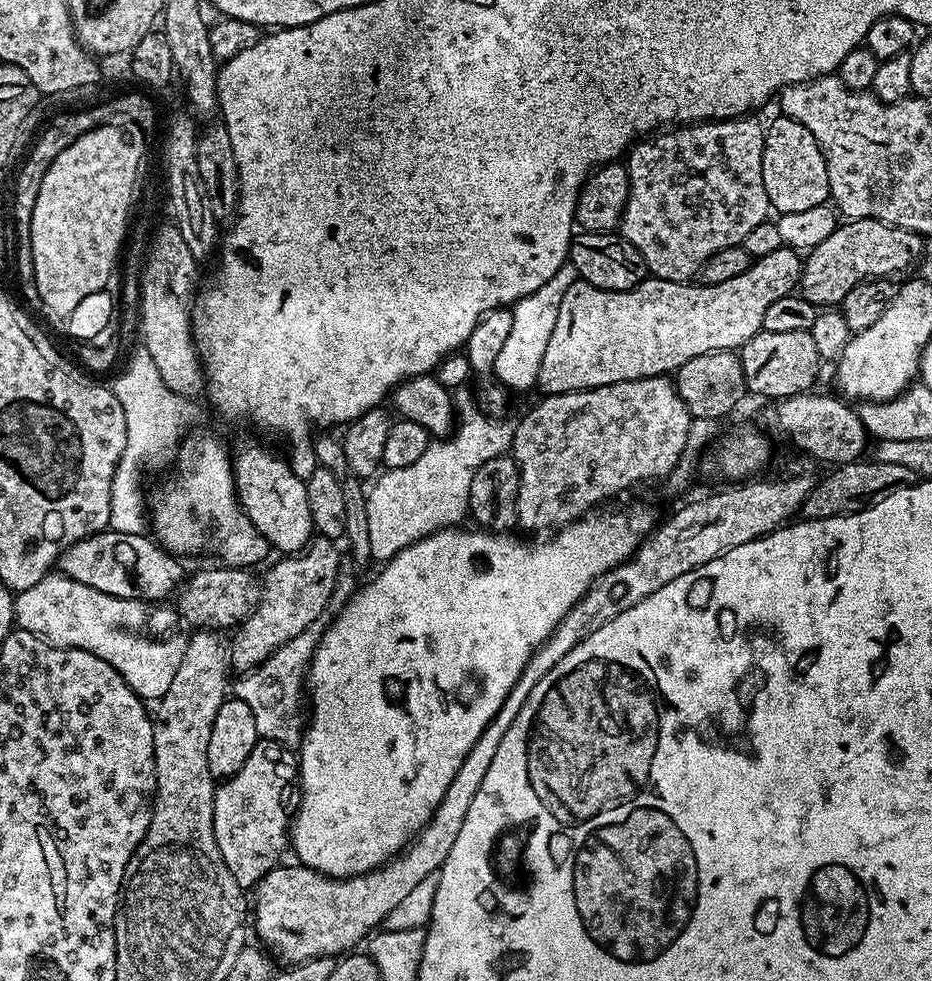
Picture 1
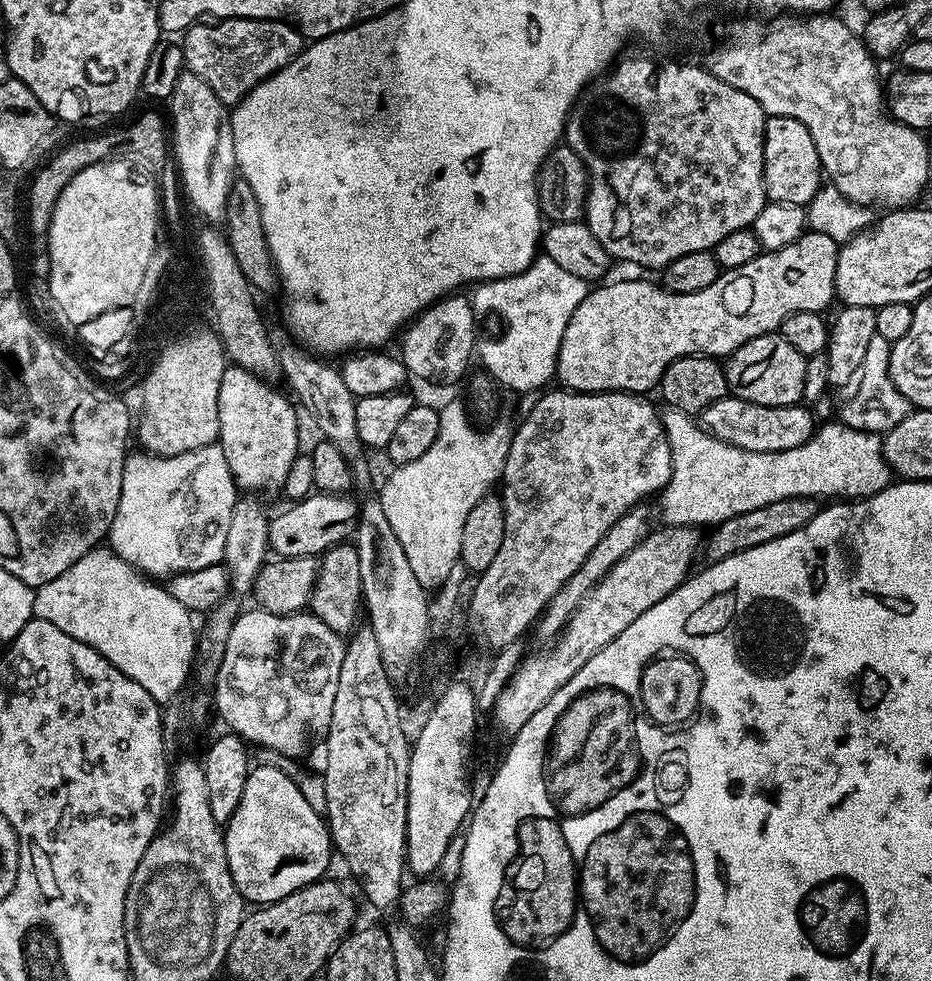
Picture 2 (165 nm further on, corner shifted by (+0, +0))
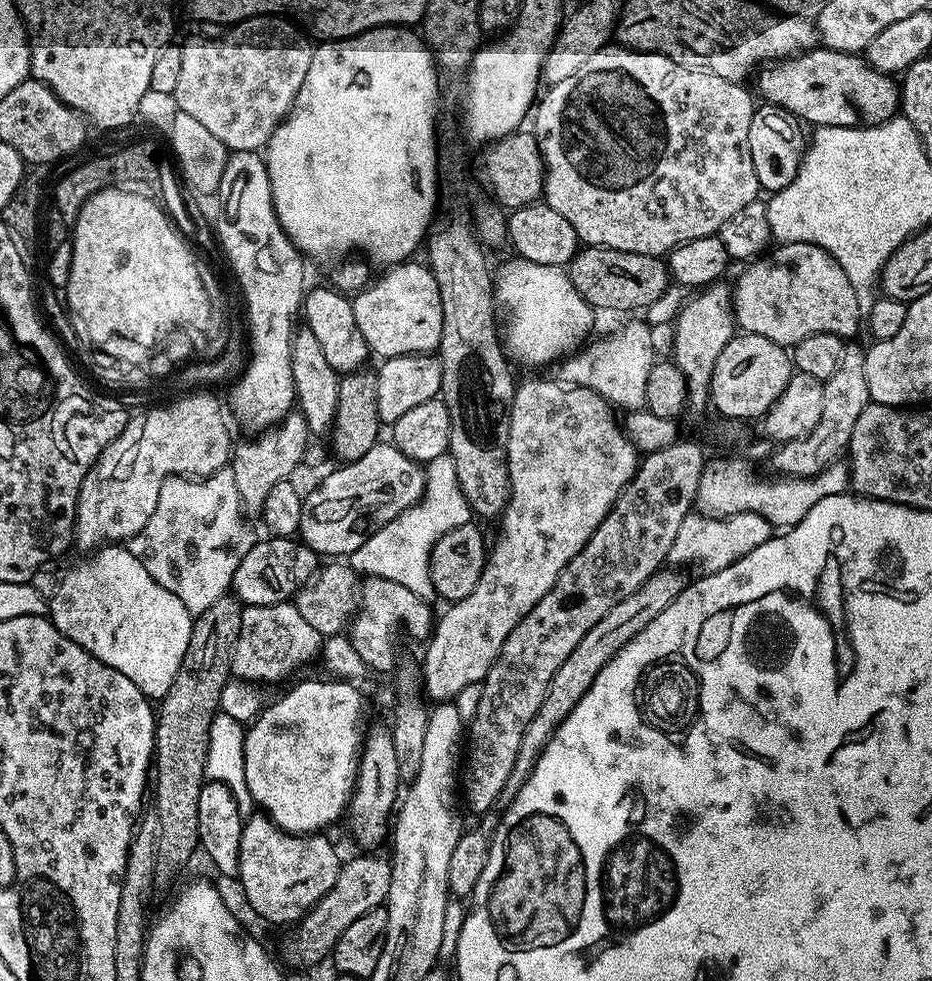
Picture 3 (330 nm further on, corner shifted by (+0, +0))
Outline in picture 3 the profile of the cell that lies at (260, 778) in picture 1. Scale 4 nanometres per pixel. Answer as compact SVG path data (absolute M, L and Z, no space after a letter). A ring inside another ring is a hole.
M253 814L244 821L242 850L240 851L240 875L238 883L244 887L248 904L264 920L272 924L295 925L334 886L340 873L342 856L324 834L293 834L283 832L269 816Z

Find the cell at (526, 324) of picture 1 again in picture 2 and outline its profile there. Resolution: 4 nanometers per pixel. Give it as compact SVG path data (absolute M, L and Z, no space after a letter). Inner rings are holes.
M542 254L522 274L481 281L473 292L475 313L480 316L497 315L503 324L498 337L484 338L486 340L477 343L476 356L482 362L481 367L503 389L506 387L514 392L543 389L544 384L555 377L562 336L570 314L587 296L587 281L567 273L552 258Z

